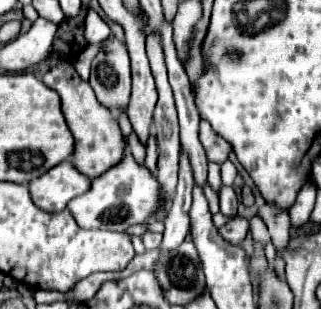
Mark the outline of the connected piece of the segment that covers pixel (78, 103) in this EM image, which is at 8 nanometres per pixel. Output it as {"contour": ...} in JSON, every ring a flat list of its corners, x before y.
{"contour":[[68,61,58,63,58,67,54,67,52,71,48,71,42,81,44,81,46,87,54,89,60,95,64,119,68,123,68,129,74,135,72,165,82,175,86,175,90,179,102,175,106,169,110,169,112,165,116,165,122,159,122,155,124,155,122,133,120,133,120,127,118,127,116,119,112,117,112,113,98,103,92,87,90,87,90,83,82,81,78,77,78,73,74,71,72,63,68,63]]}

